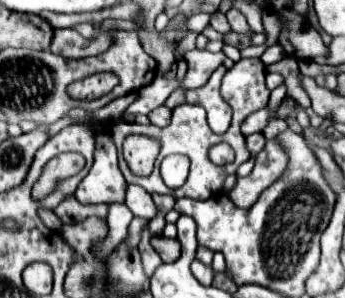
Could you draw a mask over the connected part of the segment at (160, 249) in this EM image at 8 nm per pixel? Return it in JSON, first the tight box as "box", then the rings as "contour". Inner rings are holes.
{"box":[151,237,181,263],"contour":[[[151,237],[153,249],[159,253],[163,263],[175,263],[181,255],[181,245],[177,239],[167,239],[167,237]]]}

